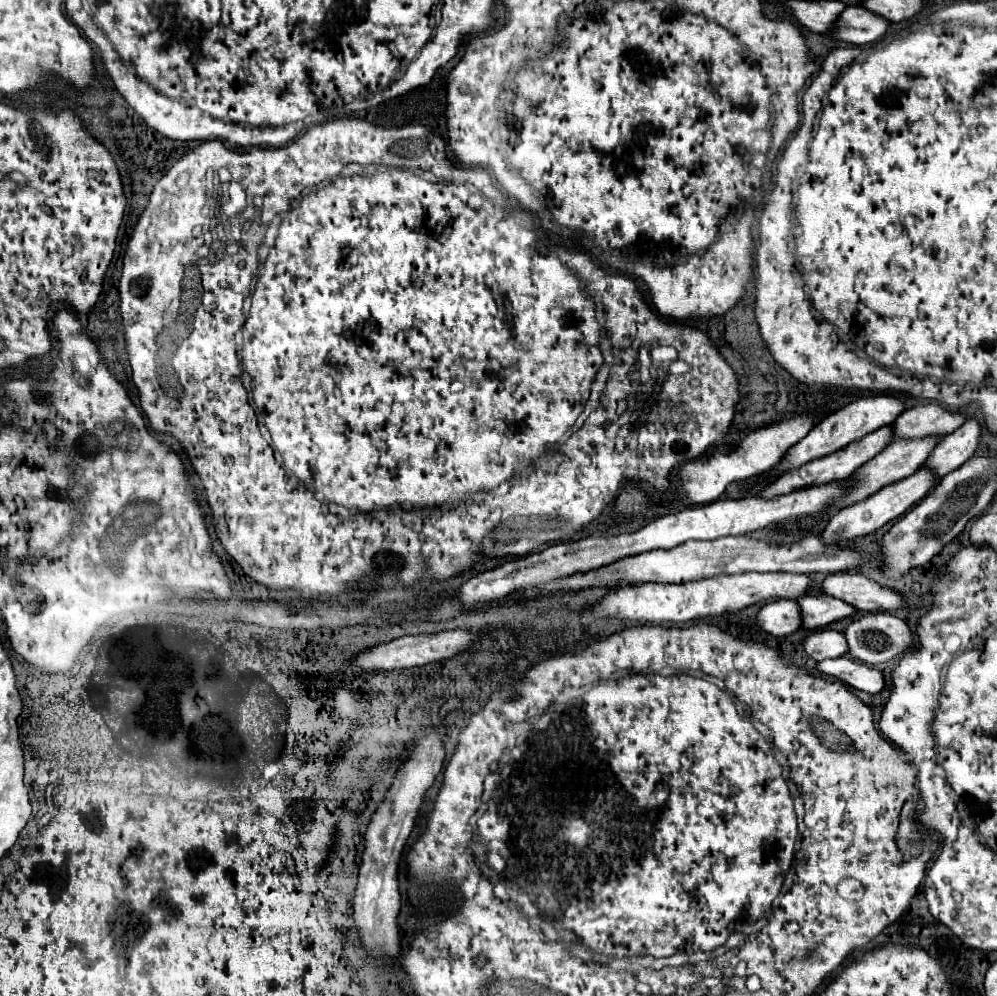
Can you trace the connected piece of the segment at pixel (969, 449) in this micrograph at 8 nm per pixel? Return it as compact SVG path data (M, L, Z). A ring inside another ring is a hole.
M967 420L961 428L943 436L935 444L935 450L931 450L923 468L933 472L933 476L941 480L943 476L947 476L973 456L979 444L979 434L981 426L975 420Z

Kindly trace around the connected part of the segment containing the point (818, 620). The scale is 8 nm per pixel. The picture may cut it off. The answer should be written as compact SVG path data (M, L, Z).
M801 596L797 600L801 608L801 626L807 630L825 628L827 624L853 616L857 610L831 596Z

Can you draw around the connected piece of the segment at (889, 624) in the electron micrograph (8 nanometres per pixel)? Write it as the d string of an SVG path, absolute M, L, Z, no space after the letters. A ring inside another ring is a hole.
M865 612L865 614L861 614L845 628L845 638L847 638L851 658L865 662L865 664L871 664L871 666L881 664L881 662L889 662L913 646L913 634L911 634L909 626L901 618L897 618L889 612Z

